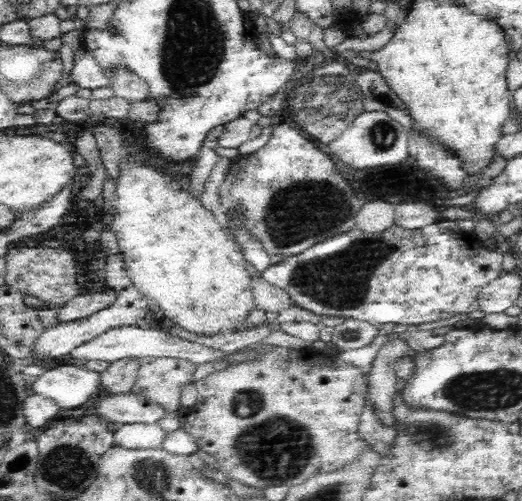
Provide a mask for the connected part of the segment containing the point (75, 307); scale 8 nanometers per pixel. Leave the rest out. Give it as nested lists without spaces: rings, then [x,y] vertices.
[[[108,289],[102,292],[89,293],[84,291],[74,300],[68,301],[56,312],[56,322],[72,322],[102,310],[110,306],[116,300],[116,292]]]

